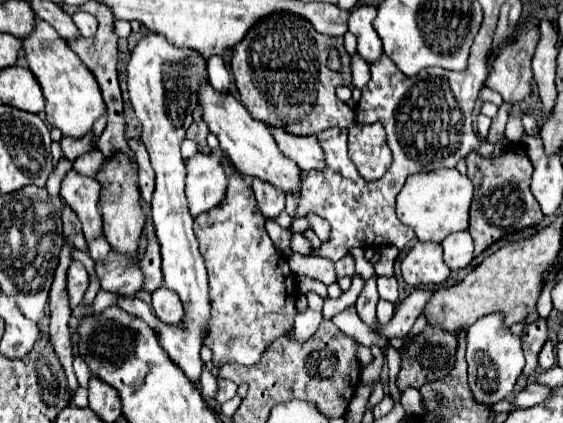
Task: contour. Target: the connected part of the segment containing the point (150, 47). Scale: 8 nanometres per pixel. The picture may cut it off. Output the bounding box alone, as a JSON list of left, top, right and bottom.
[119,33,211,383]

